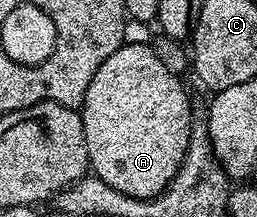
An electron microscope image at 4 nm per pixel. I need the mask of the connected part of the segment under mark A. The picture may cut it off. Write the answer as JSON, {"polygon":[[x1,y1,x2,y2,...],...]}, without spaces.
{"polygon":[[124,43,98,65,98,73,94,73,94,81,90,81,86,89,80,111,90,171,95,178,135,199,154,199,167,189,184,163,194,118,188,95,180,82,181,76,170,73,153,48,142,43]]}

